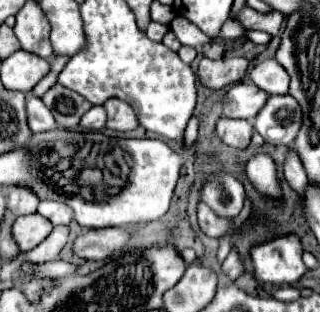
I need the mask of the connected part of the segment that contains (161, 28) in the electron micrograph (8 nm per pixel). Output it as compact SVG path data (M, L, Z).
M151 21L149 25L147 25L147 29L145 29L145 35L149 37L149 39L153 39L153 41L161 41L163 39L163 35L167 33L167 25L161 25L161 23L155 23L155 21Z

